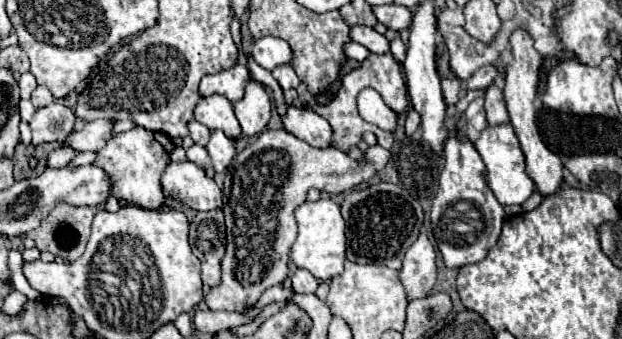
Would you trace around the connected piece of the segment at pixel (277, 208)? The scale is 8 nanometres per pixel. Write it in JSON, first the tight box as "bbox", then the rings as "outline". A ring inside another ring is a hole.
{"bbox":[205,129,391,311],"outline":[[[285,129],[279,131],[263,131],[257,141],[249,145],[249,149],[243,149],[235,157],[233,167],[233,185],[229,199],[223,199],[223,211],[225,211],[225,225],[227,225],[227,249],[225,257],[221,261],[221,283],[217,287],[211,287],[205,295],[205,303],[211,311],[243,311],[245,305],[257,303],[263,291],[267,291],[273,285],[283,283],[287,277],[287,261],[289,261],[289,249],[297,235],[297,223],[293,217],[293,211],[299,203],[307,199],[307,191],[311,187],[319,191],[327,191],[331,195],[345,193],[355,185],[361,185],[369,181],[377,171],[381,171],[391,153],[379,145],[373,145],[367,149],[367,163],[357,163],[349,155],[345,155],[339,149],[315,149],[307,141],[287,133]]]}

